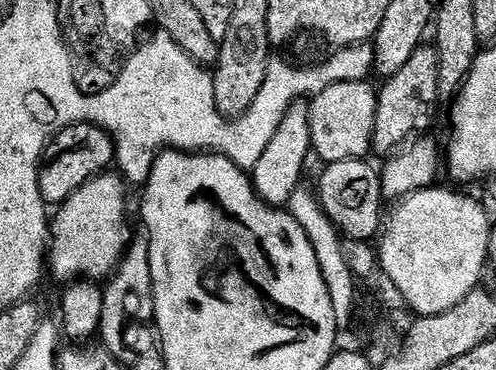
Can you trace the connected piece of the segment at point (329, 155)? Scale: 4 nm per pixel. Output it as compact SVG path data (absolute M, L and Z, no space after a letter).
M351 79L330 85L322 93L311 96L310 137L312 151L321 159L321 164L340 161L367 160L372 151L374 117L376 116L377 88L360 79Z

